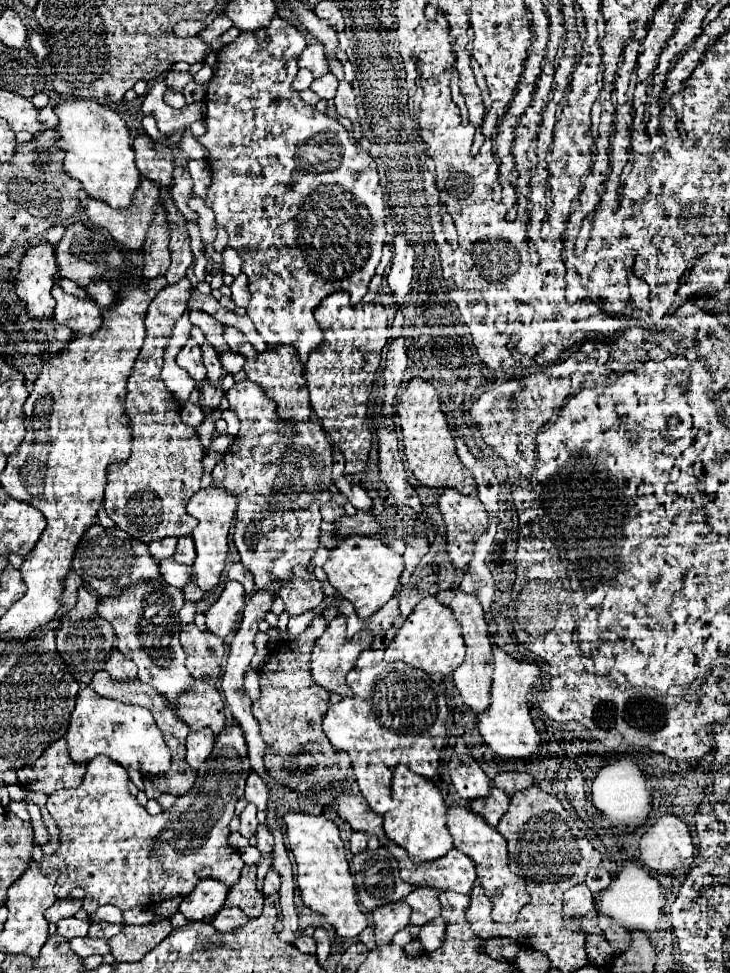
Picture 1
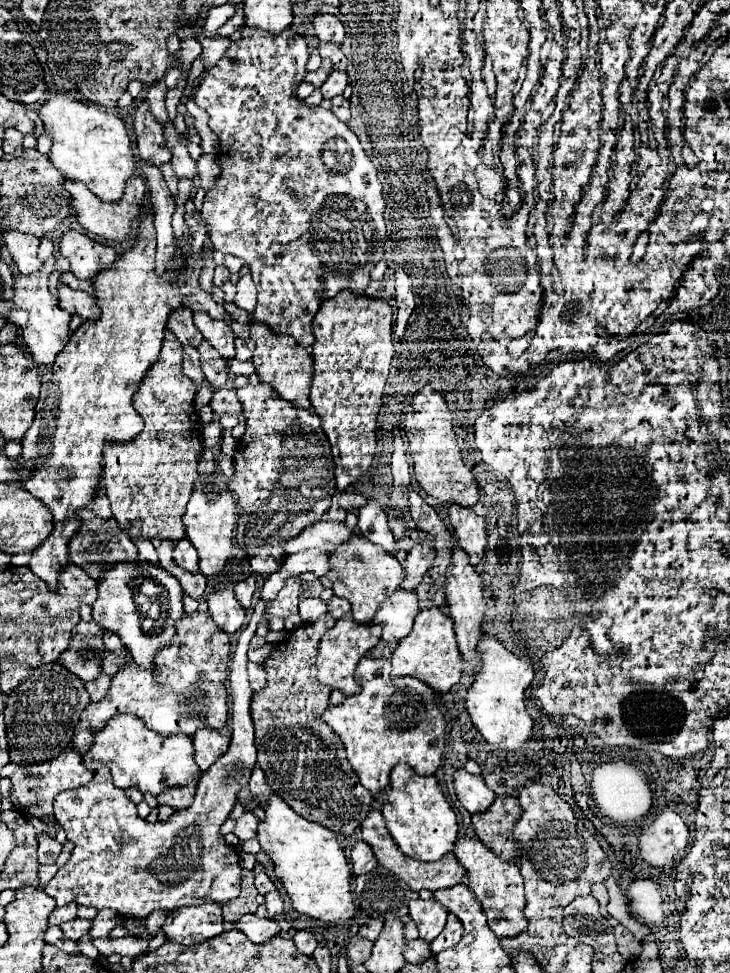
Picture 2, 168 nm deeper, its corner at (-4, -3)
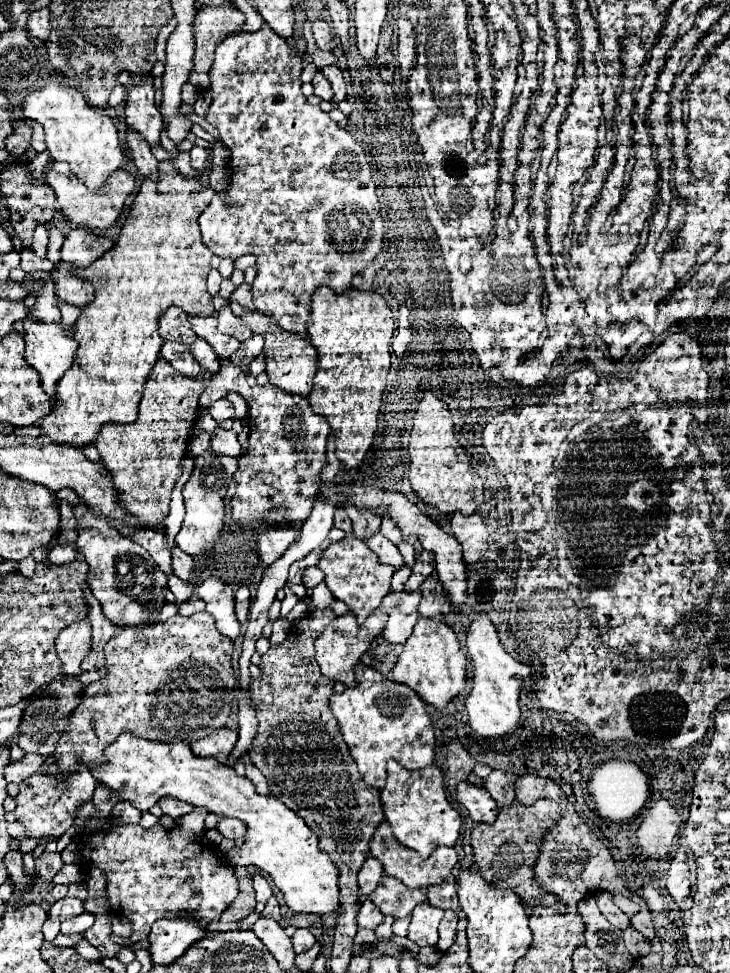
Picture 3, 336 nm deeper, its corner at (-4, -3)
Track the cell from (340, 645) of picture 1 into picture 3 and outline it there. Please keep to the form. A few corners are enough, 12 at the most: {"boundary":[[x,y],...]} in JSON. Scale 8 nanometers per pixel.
{"boundary":[[347,612],[315,640],[321,674],[353,688],[353,666],[388,616]]}

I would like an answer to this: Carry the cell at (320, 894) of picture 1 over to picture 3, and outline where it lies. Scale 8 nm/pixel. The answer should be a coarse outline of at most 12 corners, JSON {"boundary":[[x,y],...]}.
{"boundary":[[123,732],[91,774],[151,810],[171,796],[245,822],[293,912],[339,908],[339,872],[301,816],[187,742]]}

